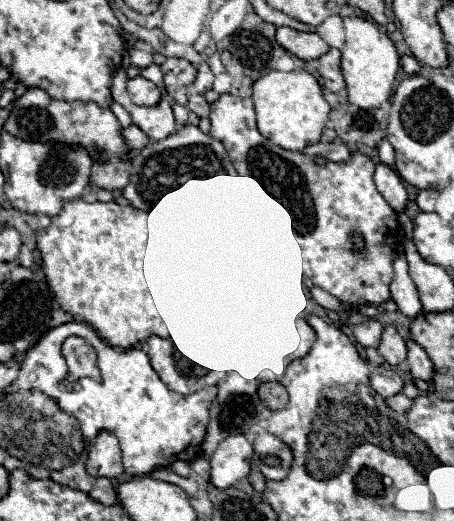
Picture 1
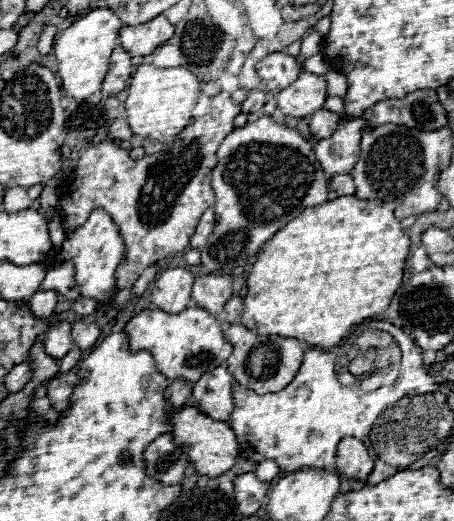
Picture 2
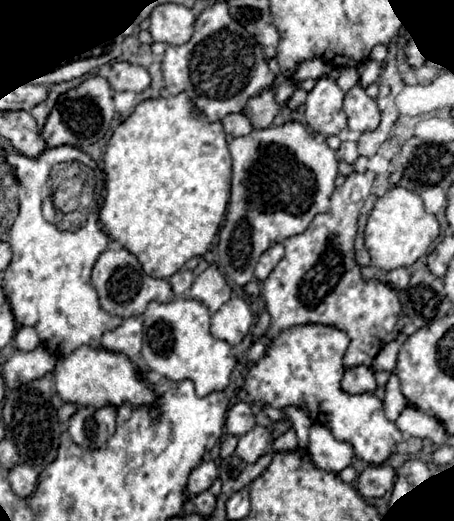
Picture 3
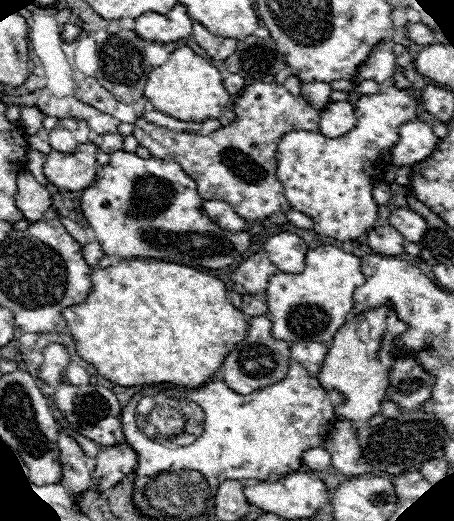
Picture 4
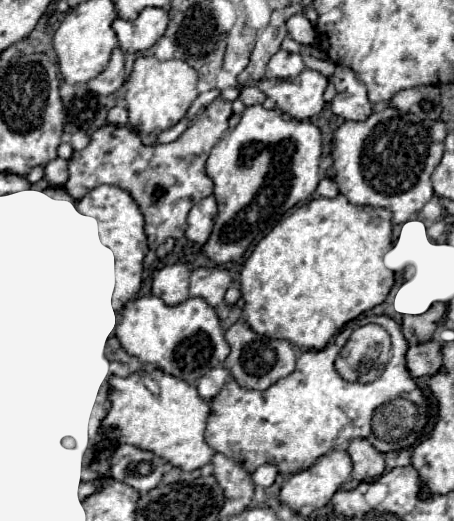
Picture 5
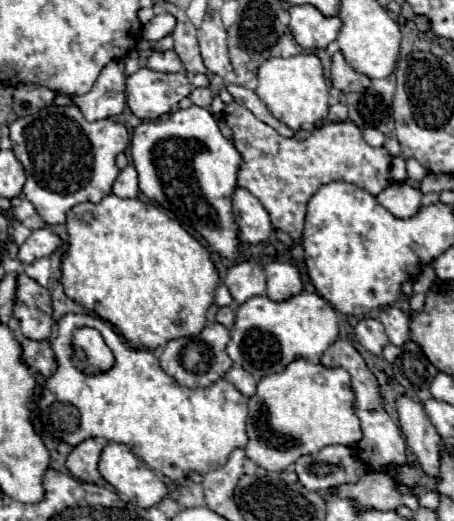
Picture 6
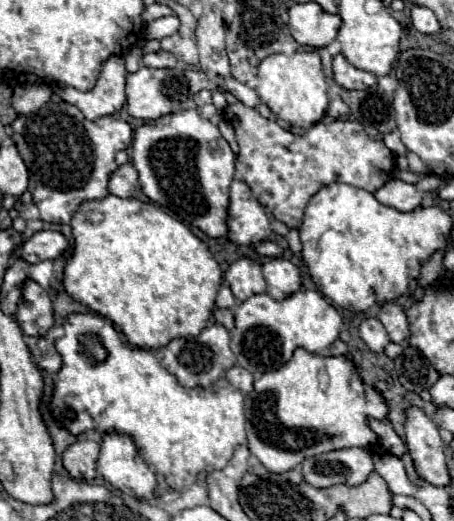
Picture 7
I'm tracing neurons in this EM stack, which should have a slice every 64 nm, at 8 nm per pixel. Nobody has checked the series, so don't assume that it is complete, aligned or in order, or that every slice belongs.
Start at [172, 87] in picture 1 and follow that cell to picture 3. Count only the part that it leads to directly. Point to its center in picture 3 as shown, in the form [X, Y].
[362, 112]

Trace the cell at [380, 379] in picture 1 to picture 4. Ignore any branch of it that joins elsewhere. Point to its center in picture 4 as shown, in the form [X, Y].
[450, 277]

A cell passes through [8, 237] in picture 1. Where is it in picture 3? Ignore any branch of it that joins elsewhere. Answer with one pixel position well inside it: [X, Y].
[122, 77]

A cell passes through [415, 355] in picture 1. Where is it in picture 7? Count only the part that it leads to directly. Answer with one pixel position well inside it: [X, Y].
[451, 391]

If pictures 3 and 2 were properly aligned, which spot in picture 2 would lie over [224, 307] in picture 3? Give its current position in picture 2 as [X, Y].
[188, 288]

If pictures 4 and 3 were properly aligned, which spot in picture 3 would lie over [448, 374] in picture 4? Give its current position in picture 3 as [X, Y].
[103, 476]

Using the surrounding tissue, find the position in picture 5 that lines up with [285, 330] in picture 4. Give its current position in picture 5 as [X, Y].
[218, 351]

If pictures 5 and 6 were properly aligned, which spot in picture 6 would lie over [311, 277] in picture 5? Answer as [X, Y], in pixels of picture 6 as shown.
[142, 277]

